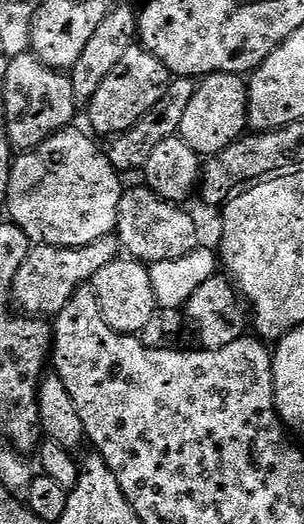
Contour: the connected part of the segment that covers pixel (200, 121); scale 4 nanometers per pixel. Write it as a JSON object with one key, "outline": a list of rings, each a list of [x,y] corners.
{"outline":[[[210,73],[195,86],[193,100],[181,119],[178,136],[200,155],[214,155],[248,132],[248,82],[238,73]]]}

